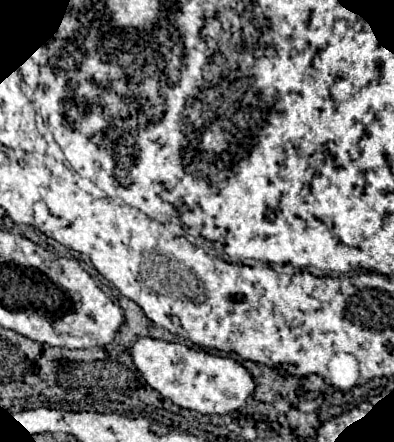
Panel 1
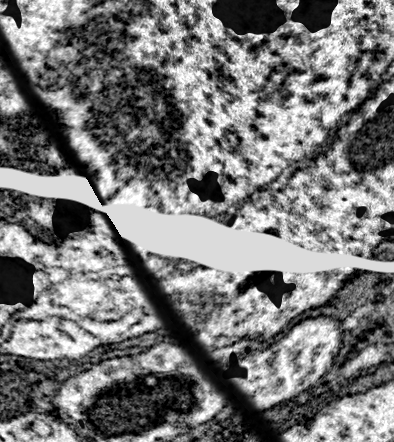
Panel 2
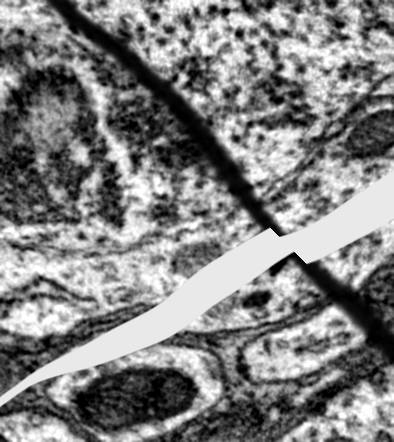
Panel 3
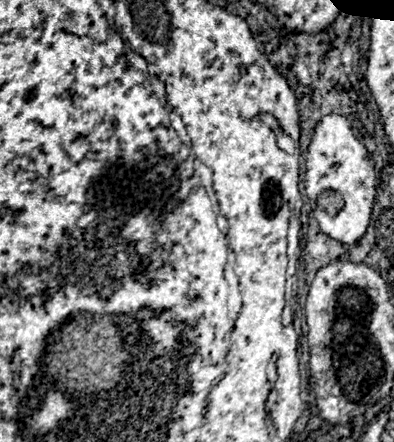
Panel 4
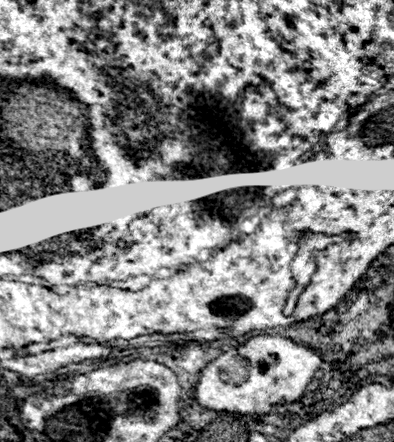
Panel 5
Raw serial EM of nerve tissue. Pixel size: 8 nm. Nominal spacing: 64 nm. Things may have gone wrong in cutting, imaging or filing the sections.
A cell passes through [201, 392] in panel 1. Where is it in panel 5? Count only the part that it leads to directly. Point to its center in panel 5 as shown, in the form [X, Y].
[249, 381]

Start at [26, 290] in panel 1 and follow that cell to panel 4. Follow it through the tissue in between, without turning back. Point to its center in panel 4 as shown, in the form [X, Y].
[356, 337]

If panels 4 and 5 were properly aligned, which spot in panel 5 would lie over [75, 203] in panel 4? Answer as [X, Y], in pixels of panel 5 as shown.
[191, 88]

